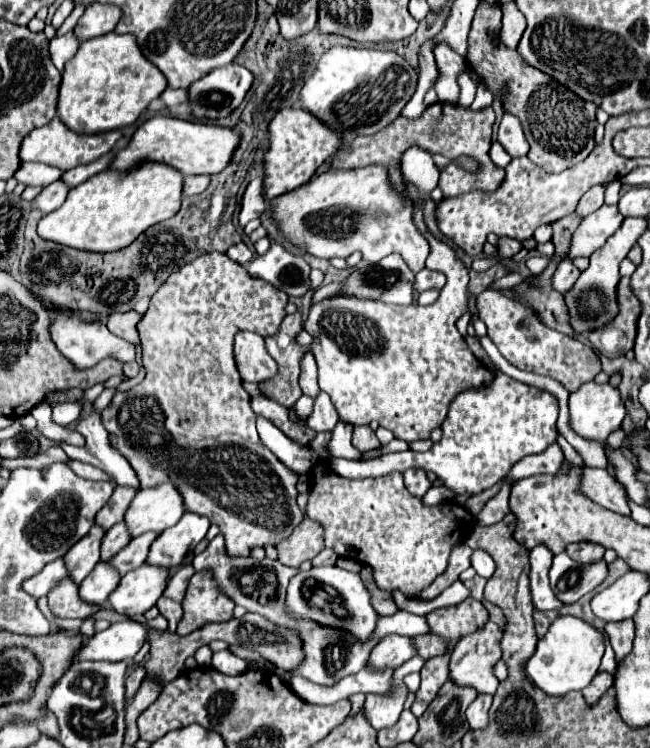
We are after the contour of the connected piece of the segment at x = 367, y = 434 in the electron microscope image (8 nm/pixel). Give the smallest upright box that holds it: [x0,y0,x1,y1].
[353,425,379,453]

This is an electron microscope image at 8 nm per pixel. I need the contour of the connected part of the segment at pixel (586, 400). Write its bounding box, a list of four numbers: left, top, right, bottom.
[569,381,625,443]

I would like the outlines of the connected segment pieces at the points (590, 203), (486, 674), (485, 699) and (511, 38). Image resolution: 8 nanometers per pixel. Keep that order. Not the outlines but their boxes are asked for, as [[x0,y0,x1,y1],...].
[[575,185,603,217],[449,623,501,693],[467,695,493,729],[501,1,527,49]]

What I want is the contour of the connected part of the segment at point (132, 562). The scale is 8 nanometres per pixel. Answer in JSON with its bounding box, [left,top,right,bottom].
[109,533,157,577]

